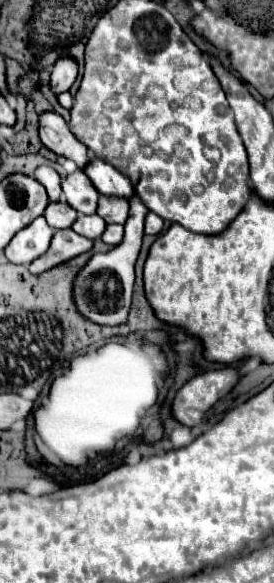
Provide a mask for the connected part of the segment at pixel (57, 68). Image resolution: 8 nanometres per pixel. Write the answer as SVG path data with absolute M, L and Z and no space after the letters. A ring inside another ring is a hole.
M64 54L62 58L58 58L58 62L52 68L52 74L50 74L50 90L56 96L62 94L62 92L66 92L66 90L70 90L70 86L76 80L76 76L78 76L76 62L70 56Z

